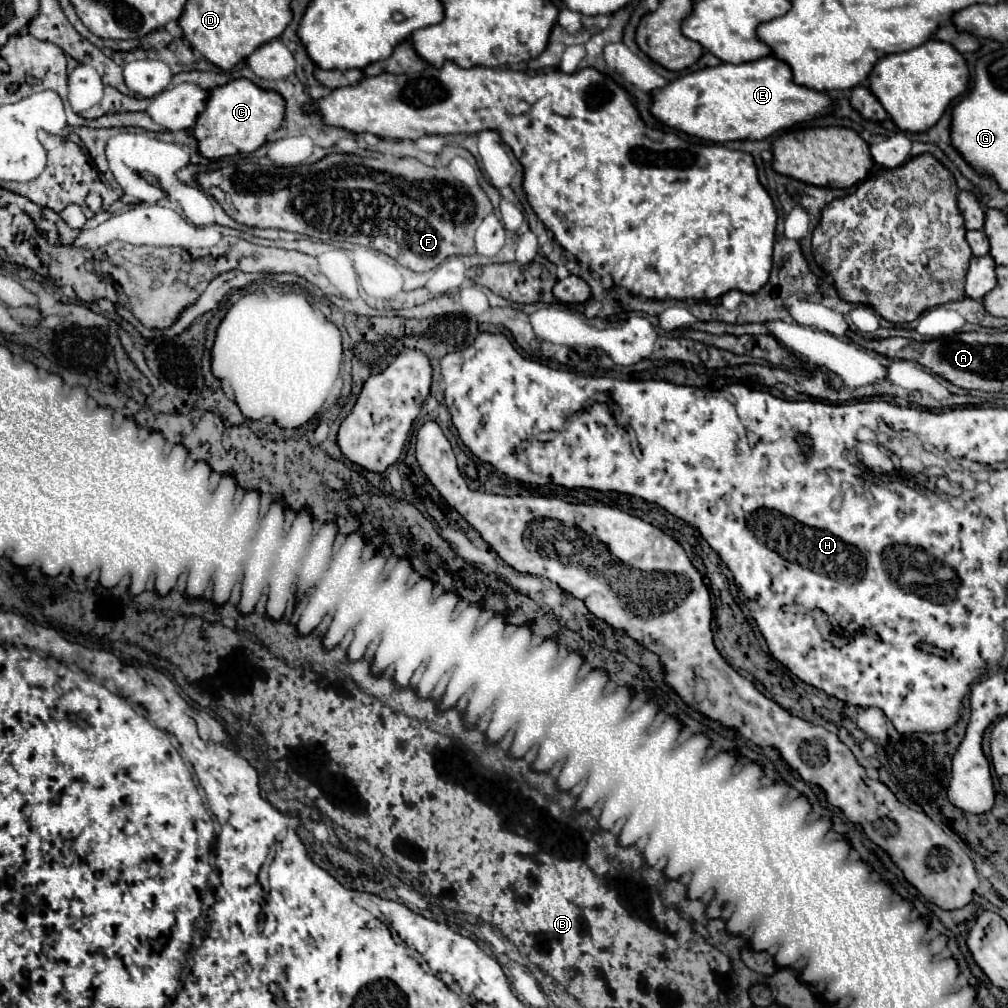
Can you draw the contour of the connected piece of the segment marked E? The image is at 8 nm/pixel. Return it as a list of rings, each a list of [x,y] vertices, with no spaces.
[[[772,55],[756,59],[756,61],[740,63],[740,65],[720,63],[718,67],[706,67],[706,69],[682,75],[660,89],[654,89],[650,95],[652,95],[650,113],[662,125],[682,131],[690,137],[712,141],[712,143],[726,143],[726,141],[738,141],[738,139],[750,139],[750,141],[766,139],[774,133],[790,129],[792,125],[800,121],[810,121],[812,117],[826,113],[832,105],[832,99],[828,95],[796,85],[792,81],[790,67]]]

